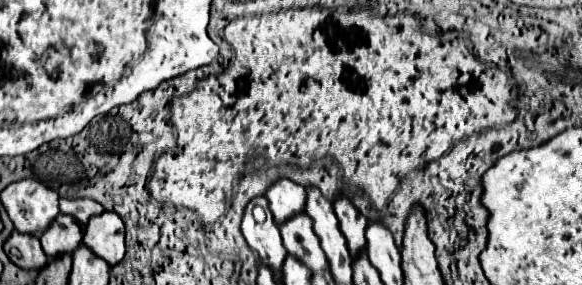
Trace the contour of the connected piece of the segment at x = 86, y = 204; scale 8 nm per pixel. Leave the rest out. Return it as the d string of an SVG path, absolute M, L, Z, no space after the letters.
M61 198L59 200L59 208L63 214L71 214L75 216L79 222L87 224L87 220L95 214L101 214L105 208L89 198Z

